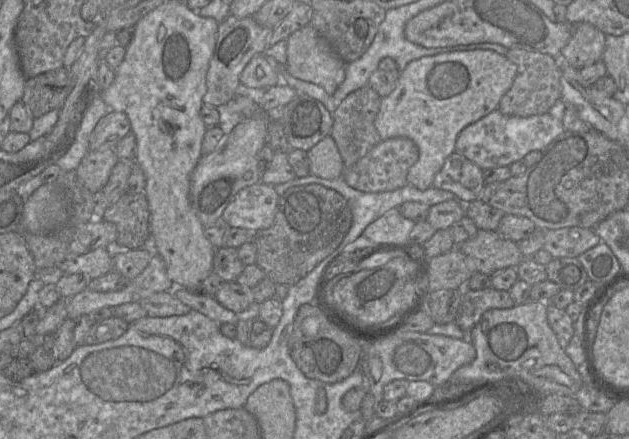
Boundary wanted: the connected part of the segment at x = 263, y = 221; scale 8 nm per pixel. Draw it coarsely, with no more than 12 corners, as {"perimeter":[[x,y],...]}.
{"perimeter":[[262,181],[240,190],[221,224],[269,228],[279,195]]}

